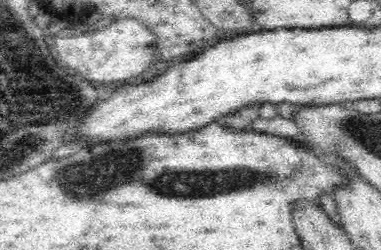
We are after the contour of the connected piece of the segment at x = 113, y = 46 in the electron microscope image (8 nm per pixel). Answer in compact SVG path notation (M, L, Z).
M121 20L93 34L69 36L67 32L59 31L54 38L60 63L89 81L124 81L142 74L154 63L155 36L137 20Z

